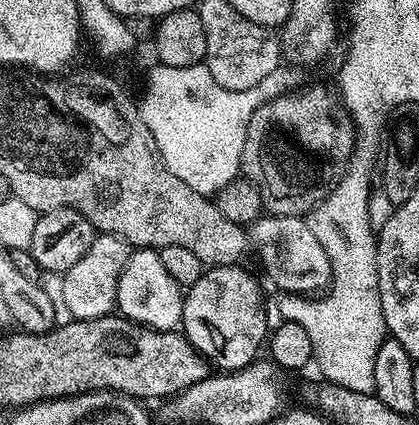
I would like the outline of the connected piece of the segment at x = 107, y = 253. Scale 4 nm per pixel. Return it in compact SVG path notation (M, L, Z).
M112 233L97 234L91 243L88 251L83 255L82 259L72 265L70 269L62 275L62 285L60 287L61 304L68 309L68 315L73 320L88 320L90 318L102 318L109 316L117 306L117 287L119 287L119 279L121 273L130 257L132 247L128 242L120 237L114 236Z

